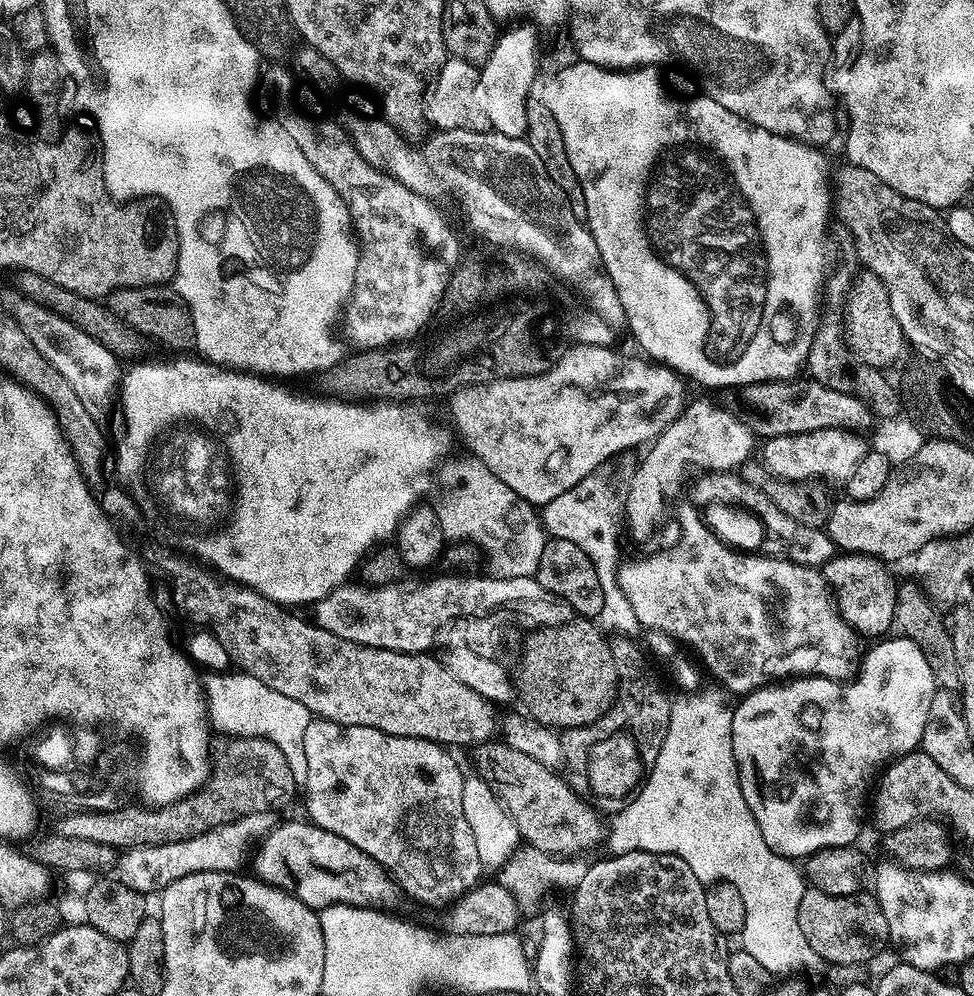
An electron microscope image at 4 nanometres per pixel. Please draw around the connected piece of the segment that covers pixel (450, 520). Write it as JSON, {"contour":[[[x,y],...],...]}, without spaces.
{"contour":[[[458,465],[452,472],[453,488],[436,506],[443,537],[452,542],[475,544],[483,555],[485,552],[492,559],[491,575],[498,578],[535,577],[546,539],[537,509],[514,494],[514,490],[510,490],[510,486],[506,486],[506,482],[497,478],[489,468],[475,467]]]}

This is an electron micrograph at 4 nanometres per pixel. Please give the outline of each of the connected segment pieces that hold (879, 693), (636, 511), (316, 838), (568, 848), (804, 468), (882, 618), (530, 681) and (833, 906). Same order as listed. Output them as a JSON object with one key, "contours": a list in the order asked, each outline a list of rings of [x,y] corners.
{"contours":[[[[897,635],[895,639],[889,644],[873,643],[876,645],[865,656],[863,653],[859,661],[858,675],[847,682],[825,680],[823,676],[792,678],[787,682],[773,682],[763,688],[757,688],[755,692],[747,693],[741,699],[744,701],[740,705],[735,705],[732,718],[732,749],[736,769],[740,771],[742,794],[746,798],[746,806],[750,806],[754,814],[754,822],[758,822],[762,830],[762,838],[766,838],[766,846],[770,846],[770,850],[774,850],[780,856],[807,858],[823,848],[846,848],[855,845],[856,835],[860,832],[860,807],[864,804],[864,795],[868,792],[868,783],[871,782],[872,775],[874,780],[877,773],[892,761],[920,748],[920,739],[930,718],[930,702],[938,691],[938,685],[925,655],[920,652],[918,646],[905,636]]],[[[689,399],[680,417],[662,435],[651,441],[648,453],[639,457],[633,474],[627,480],[624,518],[627,535],[648,540],[668,512],[668,499],[680,492],[692,468],[705,468],[708,474],[731,472],[748,460],[757,437],[743,419],[712,400]]],[[[301,820],[277,823],[259,841],[255,849],[255,879],[260,884],[287,892],[289,896],[317,910],[335,904],[352,904],[356,908],[380,906],[398,896],[388,873],[369,856],[350,846],[350,842],[344,838],[330,834],[330,830],[322,830],[317,824]]],[[[508,742],[496,743],[479,745],[477,752],[480,753],[476,756],[477,762],[480,763],[478,774],[495,790],[496,796],[504,804],[504,809],[514,818],[520,831],[520,839],[527,847],[549,852],[551,856],[572,858],[577,855],[575,852],[584,852],[587,848],[594,847],[603,836],[605,839],[606,824],[605,821],[604,824],[600,821],[601,813],[584,797],[578,795],[567,779],[556,776],[558,774],[536,762],[529,754],[512,748]]],[[[827,428],[807,432],[798,436],[769,436],[764,444],[764,468],[769,472],[769,477],[780,482],[824,482],[829,480],[832,484],[843,485],[854,472],[854,466],[858,464],[866,451],[866,445],[861,435],[853,432],[843,432],[839,428]]],[[[837,554],[833,556],[830,563],[824,564],[822,569],[824,574],[824,580],[828,583],[830,592],[834,597],[834,607],[837,612],[839,612],[841,619],[845,621],[856,632],[857,637],[864,638],[864,636],[876,636],[872,638],[880,638],[884,631],[891,629],[893,627],[892,619],[894,618],[894,606],[896,605],[896,586],[897,581],[892,580],[892,576],[888,573],[889,565],[885,561],[877,560],[875,556],[858,556],[855,554]]],[[[577,619],[576,625],[568,628],[568,631],[560,632],[560,640],[551,640],[551,644],[541,647],[540,652],[532,653],[529,657],[528,668],[520,679],[518,688],[524,691],[524,700],[528,703],[527,714],[537,724],[555,730],[567,730],[581,728],[592,724],[597,718],[609,712],[616,702],[618,695],[618,683],[622,676],[616,673],[618,668],[618,656],[607,644],[605,633],[591,619]]],[[[805,887],[802,902],[798,902],[798,926],[810,942],[810,950],[828,964],[868,964],[880,951],[889,947],[886,914],[871,891],[849,896],[822,894],[822,890]]]]}

